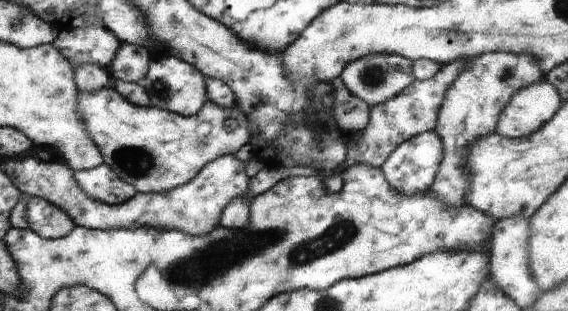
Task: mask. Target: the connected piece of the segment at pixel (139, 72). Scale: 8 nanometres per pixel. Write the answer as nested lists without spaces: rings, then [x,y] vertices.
[[[120,43],[108,72],[113,79],[139,83],[147,76],[150,64],[151,60],[143,44]]]

